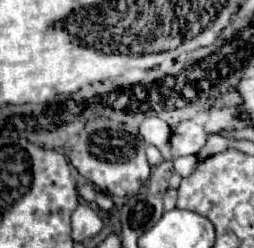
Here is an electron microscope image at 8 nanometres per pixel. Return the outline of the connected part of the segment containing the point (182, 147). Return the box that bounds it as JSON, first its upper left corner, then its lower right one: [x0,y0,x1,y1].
[170,120,208,158]

